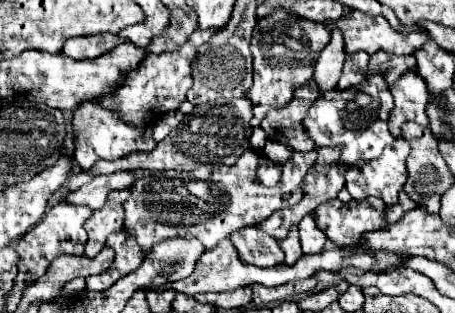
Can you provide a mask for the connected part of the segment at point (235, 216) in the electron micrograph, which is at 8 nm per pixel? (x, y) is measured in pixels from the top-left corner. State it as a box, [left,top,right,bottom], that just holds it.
[123,149,317,251]

